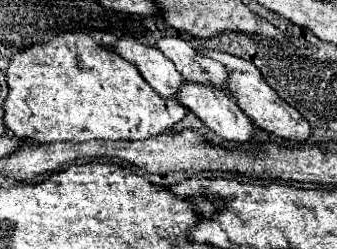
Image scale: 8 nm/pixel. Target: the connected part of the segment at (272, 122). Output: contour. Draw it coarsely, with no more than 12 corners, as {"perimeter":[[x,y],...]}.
{"perimeter":[[221,50],[197,54],[227,68],[225,88],[259,128],[305,140],[309,122],[275,96],[261,72]]}

